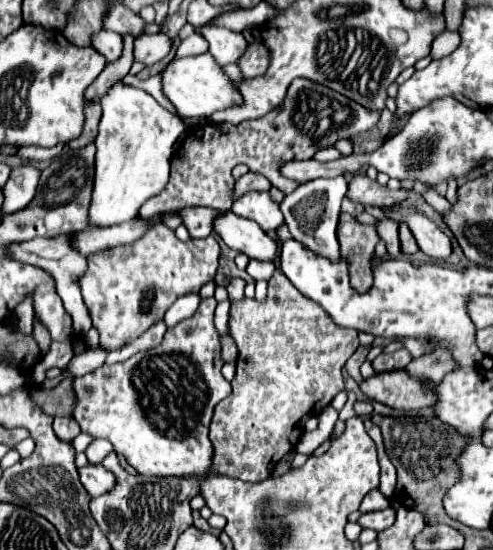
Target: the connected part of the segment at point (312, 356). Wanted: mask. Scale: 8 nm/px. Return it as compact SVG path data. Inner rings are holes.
M274 271L272 279L268 281L264 303L246 297L232 301L228 329L238 347L238 361L236 375L232 379L232 393L216 405L210 423L209 439L214 447L210 467L216 475L260 483L302 437L302 419L306 415L320 415L320 411L330 405L340 391L344 391L342 367L358 349L358 331L338 327L330 315L318 303L302 295L286 279L286 275L282 275L282 271Z

